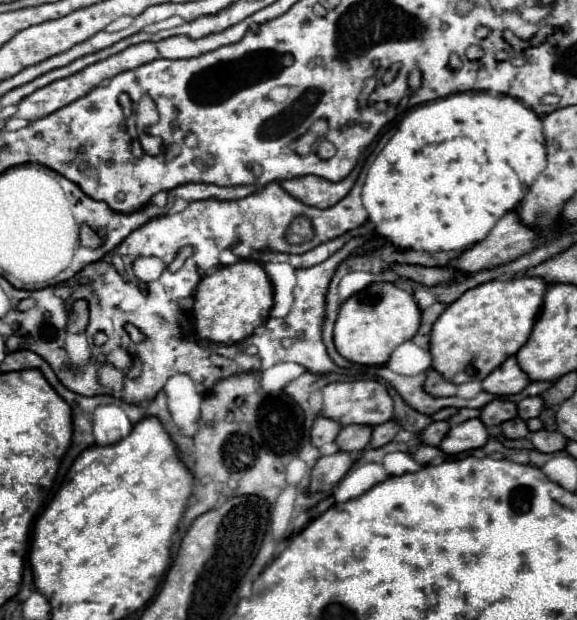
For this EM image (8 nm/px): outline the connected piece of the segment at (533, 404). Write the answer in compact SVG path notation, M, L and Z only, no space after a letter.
M534 396L534 398L524 398L522 402L518 402L518 418L522 420L530 420L536 418L542 412L542 398Z

